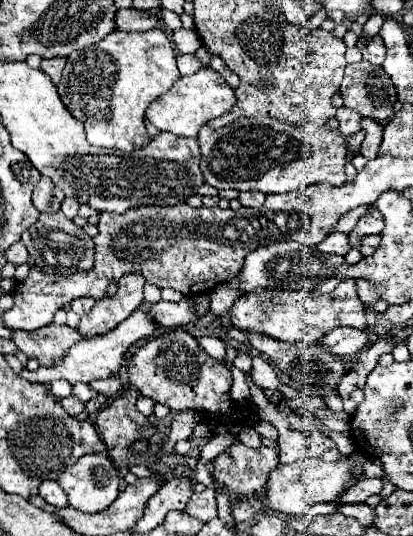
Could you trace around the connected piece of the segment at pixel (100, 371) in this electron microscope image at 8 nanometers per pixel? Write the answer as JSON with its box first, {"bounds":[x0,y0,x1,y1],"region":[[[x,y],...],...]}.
{"bounds":[20,310,156,384],"region":[[[136,310],[120,326],[116,326],[116,330],[112,330],[112,332],[108,332],[104,336],[94,336],[94,338],[76,342],[76,346],[72,346],[68,350],[68,354],[64,356],[64,360],[60,364],[56,364],[56,366],[40,366],[36,372],[30,372],[30,370],[24,368],[20,372],[20,376],[24,380],[40,382],[40,384],[50,384],[56,378],[64,378],[70,384],[76,384],[76,382],[92,382],[96,378],[112,378],[122,368],[122,360],[124,360],[124,354],[128,352],[128,348],[134,342],[152,336],[154,330],[156,330],[156,324],[148,318],[148,314],[144,310]]]}

